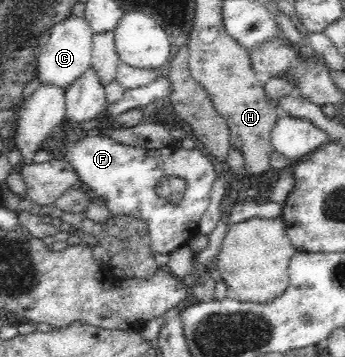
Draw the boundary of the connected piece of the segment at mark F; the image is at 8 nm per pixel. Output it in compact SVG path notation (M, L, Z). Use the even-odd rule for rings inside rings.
M90 134L79 141L67 141L68 145L61 152L61 159L69 161L73 166L81 183L85 183L91 191L99 195L104 201L104 205L111 214L131 215L131 217L141 217L143 221L147 221L148 231L150 233L150 248L153 253L170 254L174 249L185 246L198 236L198 227L201 217L205 215L205 210L209 207L209 197L211 197L211 189L213 183L217 179L217 170L215 169L214 158L203 155L201 151L193 149L183 149L183 147L161 147L159 149L145 149L144 147L133 147L132 145L123 145L117 143L109 136L99 136ZM163 177L181 177L187 183L187 191L181 199L181 203L167 203L165 199L157 197L155 193L155 185L163 179Z

